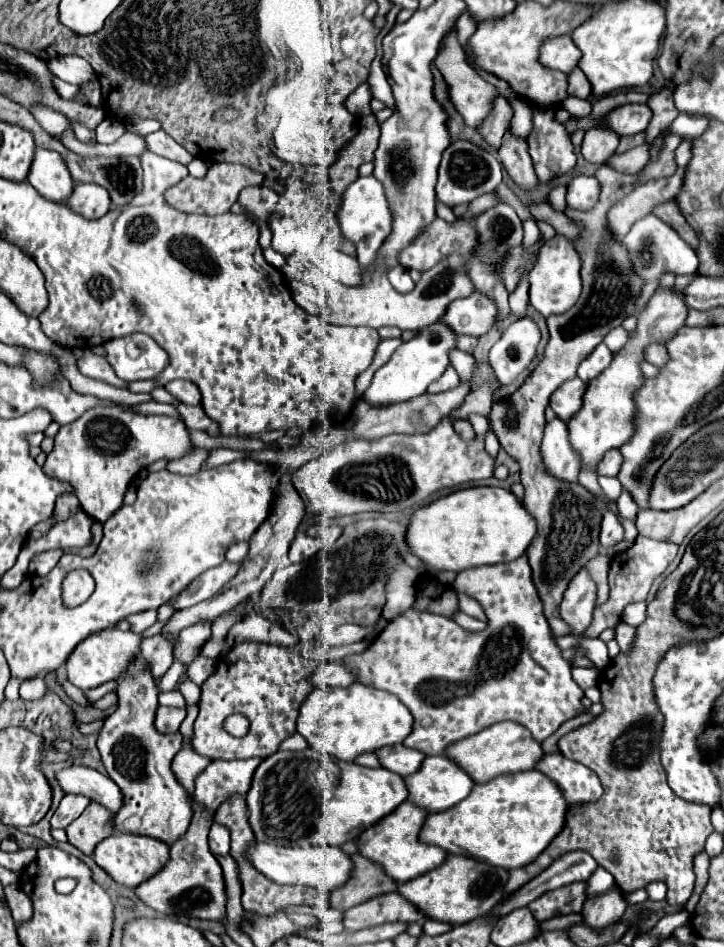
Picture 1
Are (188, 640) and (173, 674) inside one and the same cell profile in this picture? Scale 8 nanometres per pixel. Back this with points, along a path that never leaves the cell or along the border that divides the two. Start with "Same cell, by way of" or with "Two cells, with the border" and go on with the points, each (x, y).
Two cells, with the border (174, 658), (185, 666), (181, 678), (177, 680), (175, 689)

